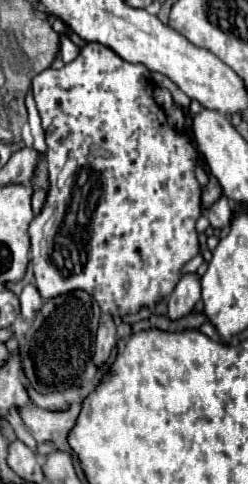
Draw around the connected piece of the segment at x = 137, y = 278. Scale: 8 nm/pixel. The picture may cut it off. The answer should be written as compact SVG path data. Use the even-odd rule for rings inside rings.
M89 42L81 48L79 56L65 64L61 70L43 70L33 78L33 96L39 108L41 124L45 130L45 140L47 140L47 170L49 170L49 192L45 198L45 204L41 208L41 214L37 214L31 220L29 226L29 236L31 236L31 262L33 262L33 272L35 272L35 282L39 288L39 294L43 298L55 298L57 294L65 294L65 290L75 290L83 288L87 294L91 294L101 310L105 314L113 316L127 316L139 312L143 306L155 306L159 300L169 296L173 292L173 286L181 278L181 268L199 252L199 242L197 242L197 232L195 232L195 222L201 216L201 186L195 178L195 164L199 162L199 154L189 142L187 136L175 132L167 124L167 116L163 108L153 100L153 82L151 82L151 72L145 64L131 64L119 58L111 48ZM61 156L71 156L77 160L77 172L73 178L65 184L65 188L57 188L57 174L63 168Z

